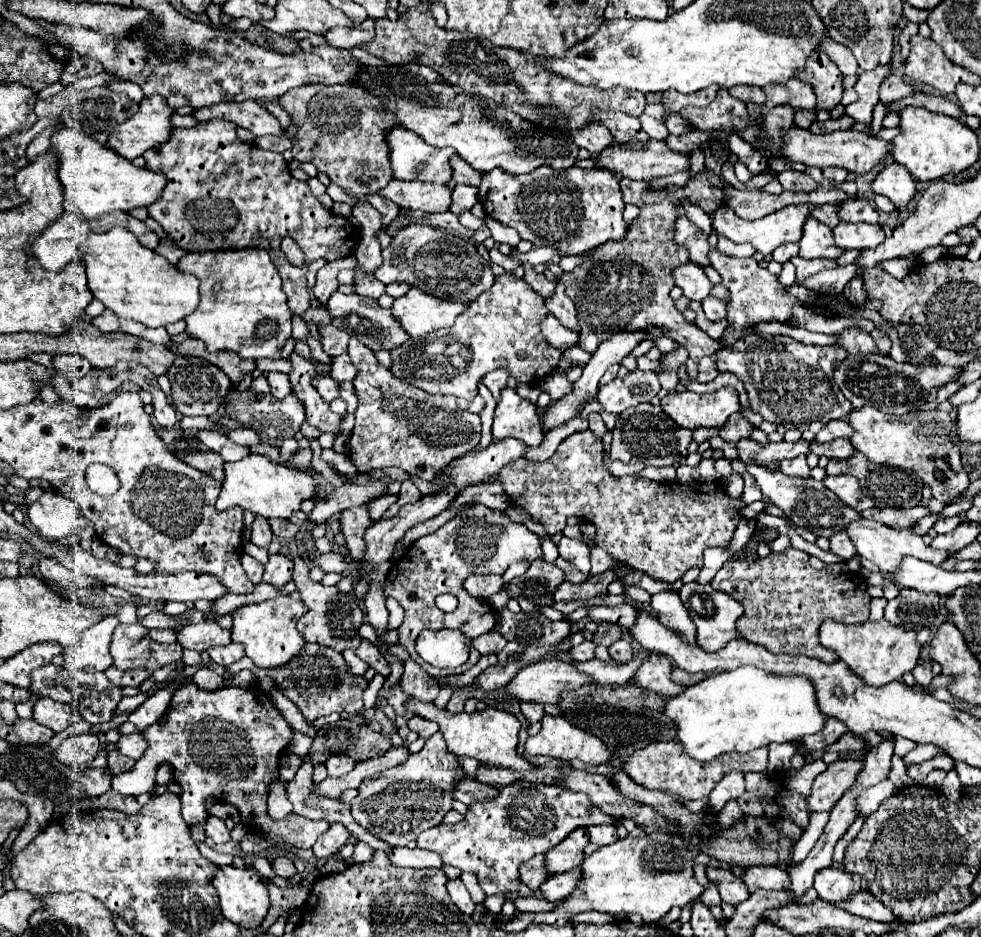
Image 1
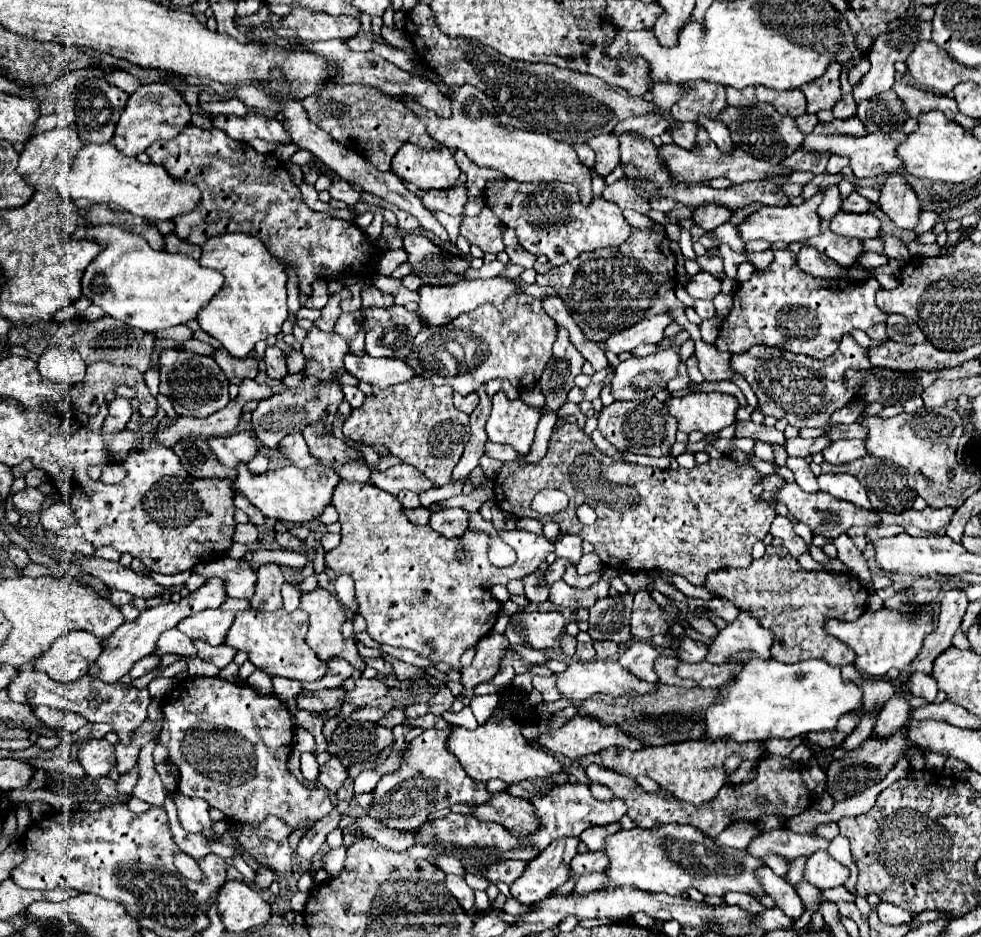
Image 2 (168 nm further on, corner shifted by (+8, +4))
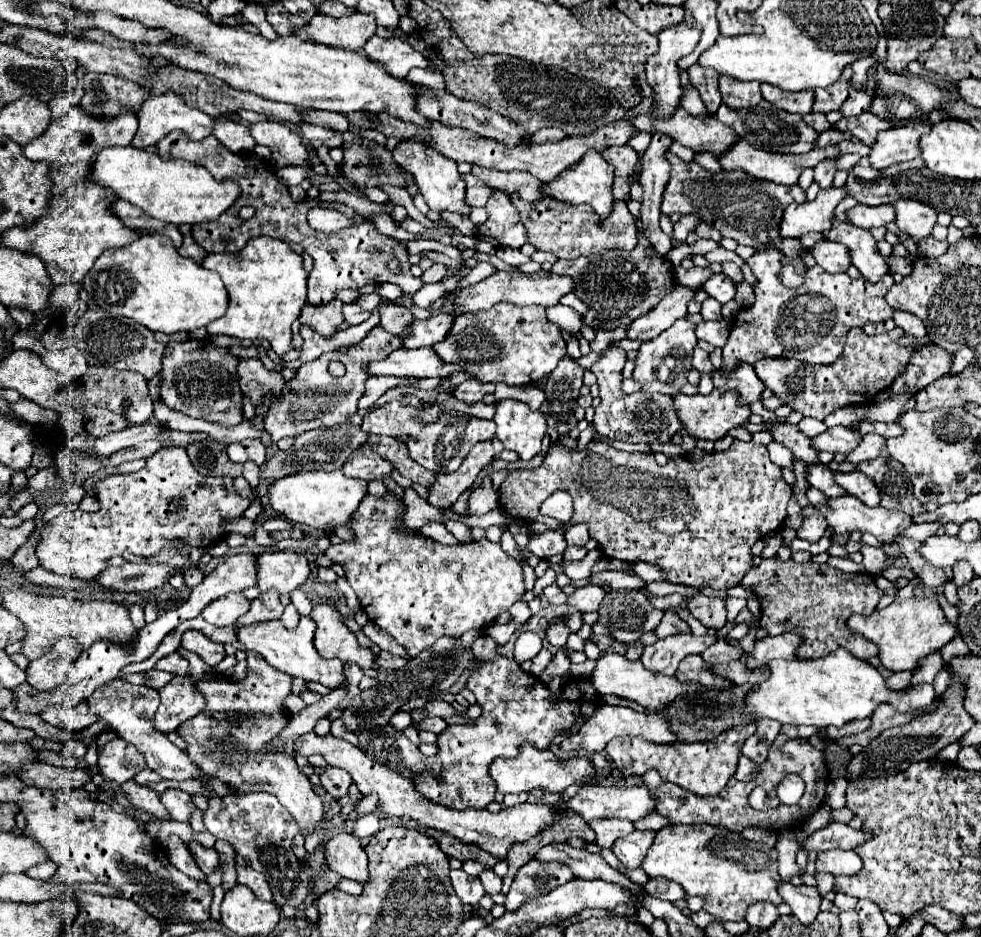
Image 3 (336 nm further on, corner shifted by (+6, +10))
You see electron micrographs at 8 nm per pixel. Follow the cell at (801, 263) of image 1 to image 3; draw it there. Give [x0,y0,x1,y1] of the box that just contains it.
[810,240,850,274]

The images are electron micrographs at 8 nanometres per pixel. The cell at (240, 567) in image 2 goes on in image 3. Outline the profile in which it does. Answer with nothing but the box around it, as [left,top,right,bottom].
[256,550,310,594]

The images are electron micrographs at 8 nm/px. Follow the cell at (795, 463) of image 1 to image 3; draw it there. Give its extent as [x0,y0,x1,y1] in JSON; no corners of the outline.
[808,464,846,496]

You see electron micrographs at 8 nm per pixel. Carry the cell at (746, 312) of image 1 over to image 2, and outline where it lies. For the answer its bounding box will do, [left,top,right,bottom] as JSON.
[716,250,888,360]

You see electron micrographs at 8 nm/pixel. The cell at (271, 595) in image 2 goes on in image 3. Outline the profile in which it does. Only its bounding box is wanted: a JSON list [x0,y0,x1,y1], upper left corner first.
[236,590,282,626]

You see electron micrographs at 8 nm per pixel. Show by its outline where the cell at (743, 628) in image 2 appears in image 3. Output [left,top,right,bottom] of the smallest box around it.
[742,632,802,668]

